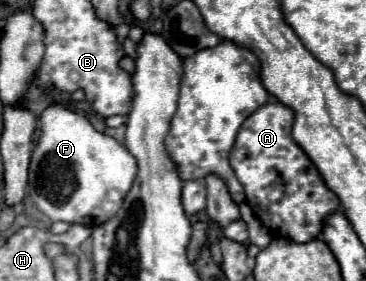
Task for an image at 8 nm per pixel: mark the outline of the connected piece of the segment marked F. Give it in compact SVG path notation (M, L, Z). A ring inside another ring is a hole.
M53 104L47 110L43 110L41 132L43 132L41 140L33 148L29 166L27 194L31 196L33 204L53 222L63 220L69 224L85 224L85 226L99 226L113 214L117 214L133 184L133 178L137 176L137 162L125 150L125 146L121 146L115 138L97 132L85 116L71 112L59 104Z

